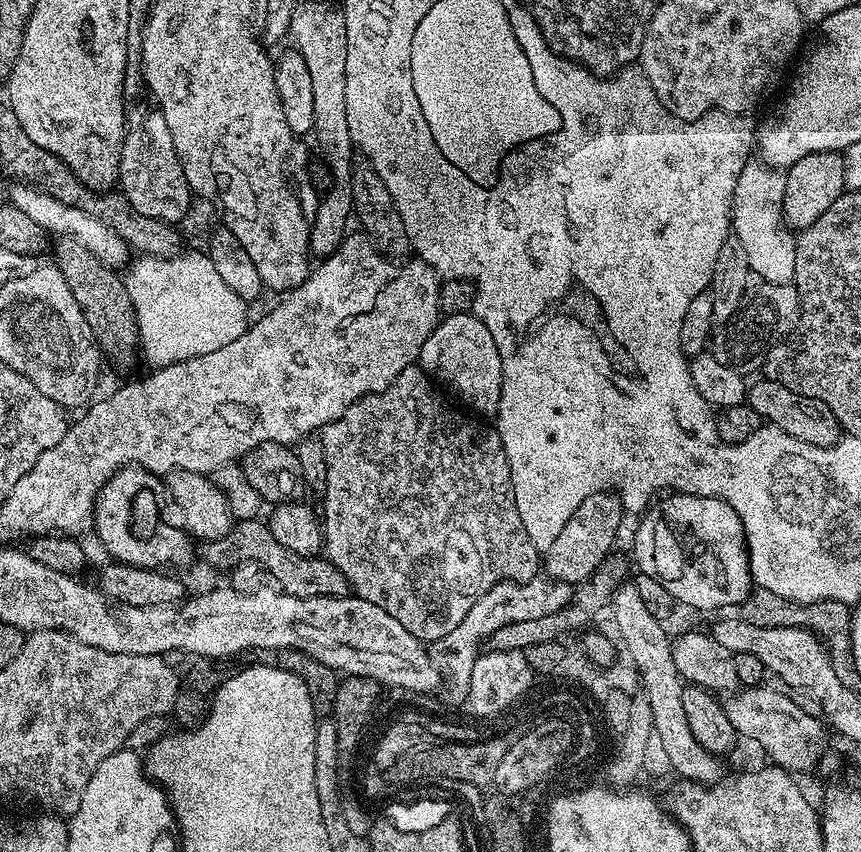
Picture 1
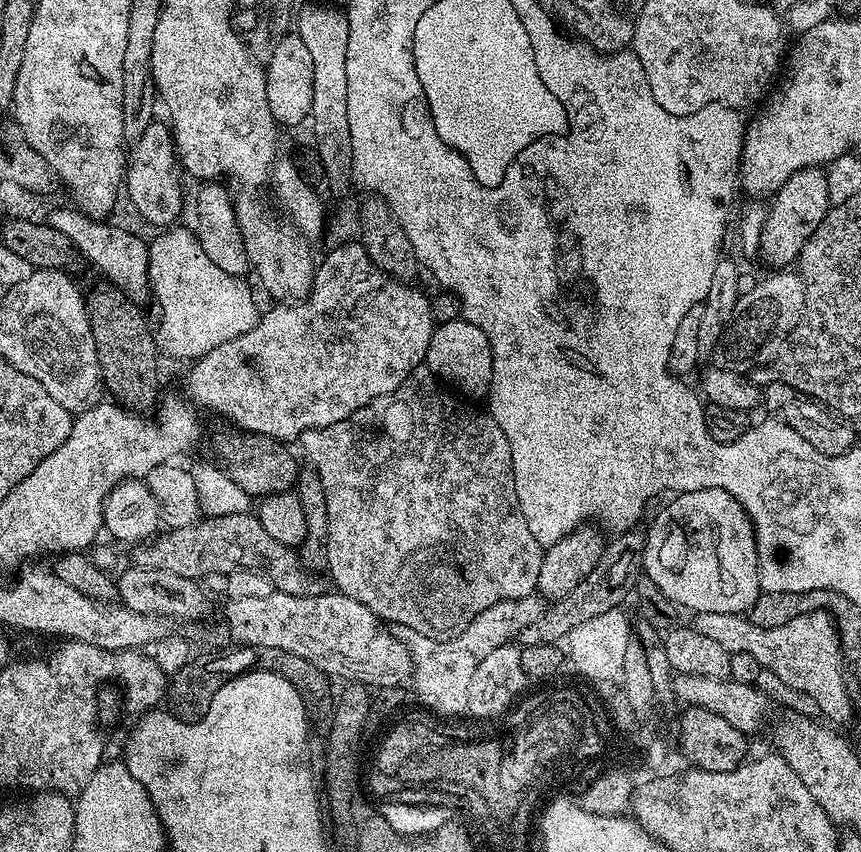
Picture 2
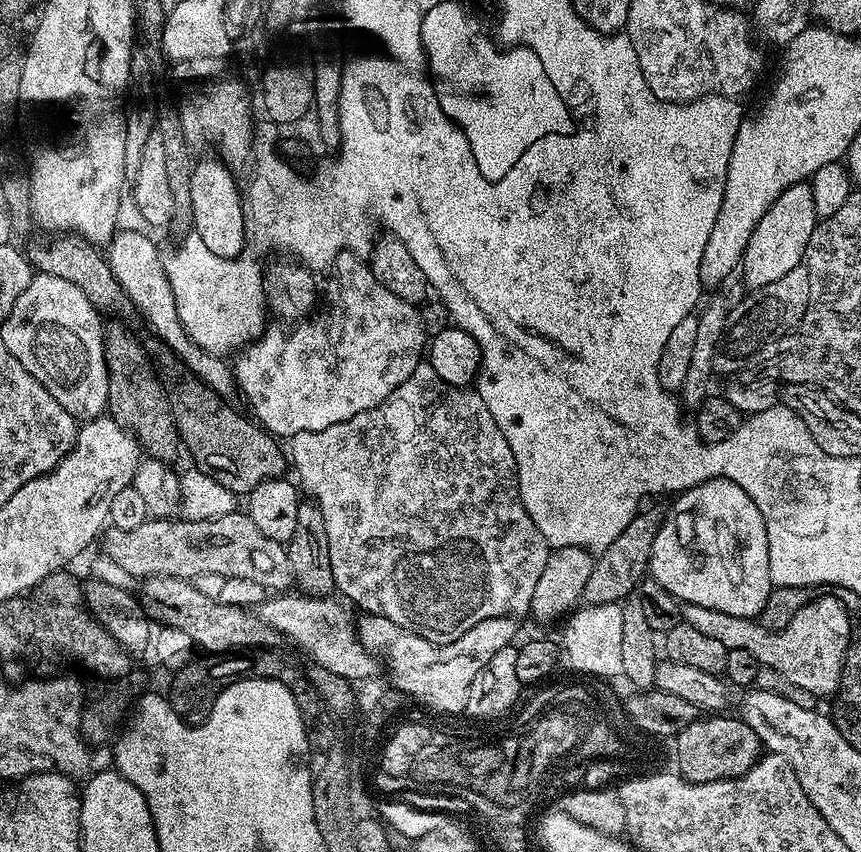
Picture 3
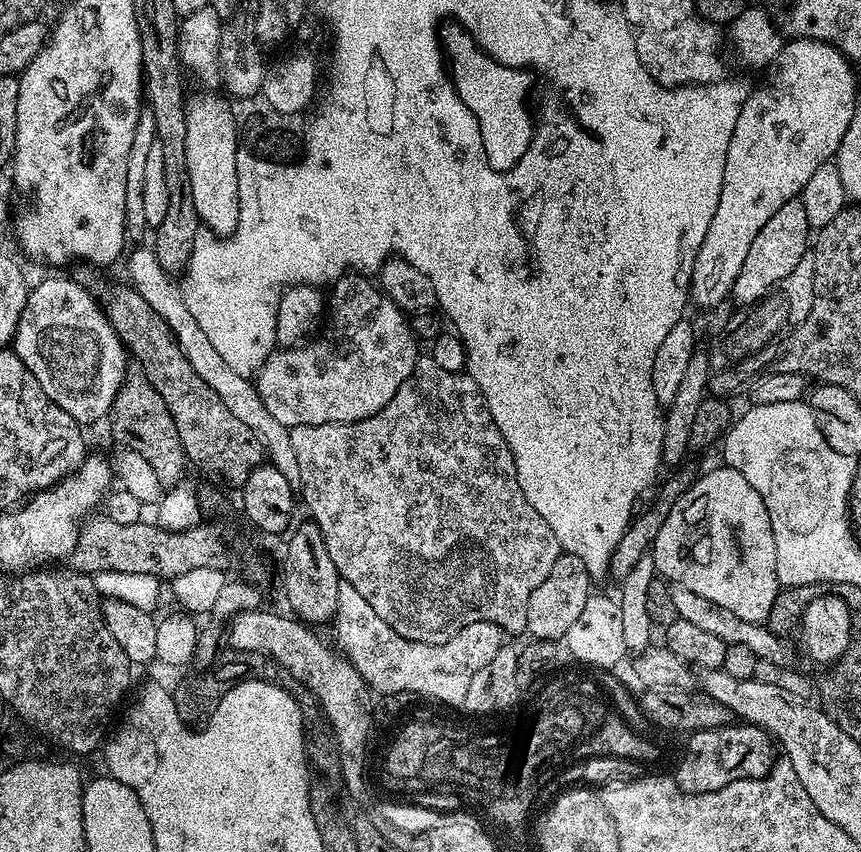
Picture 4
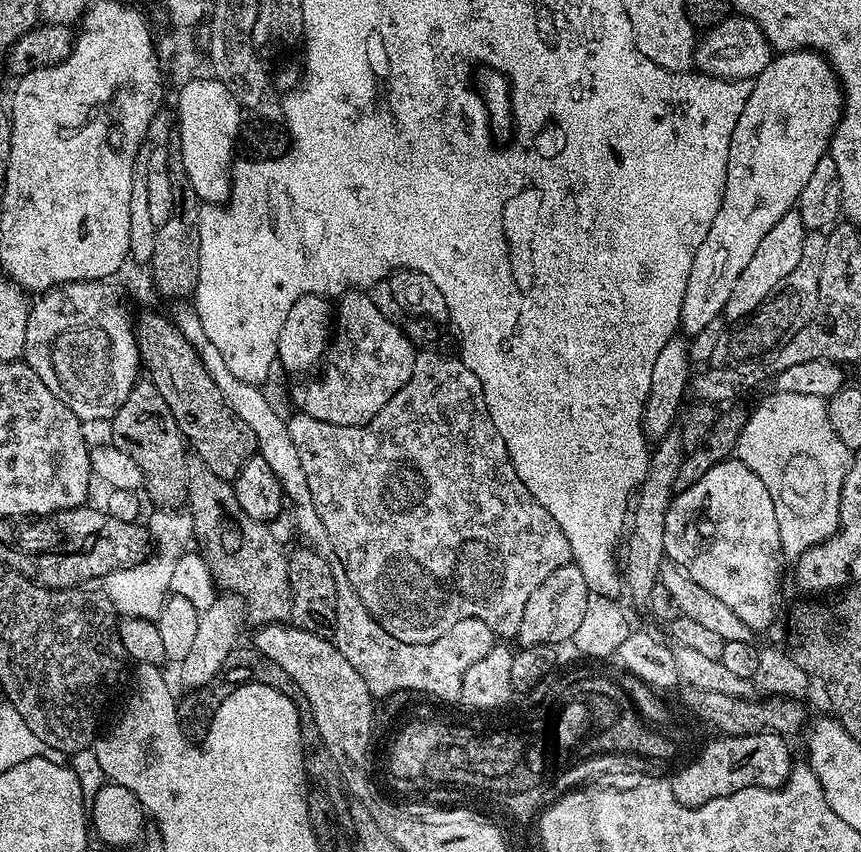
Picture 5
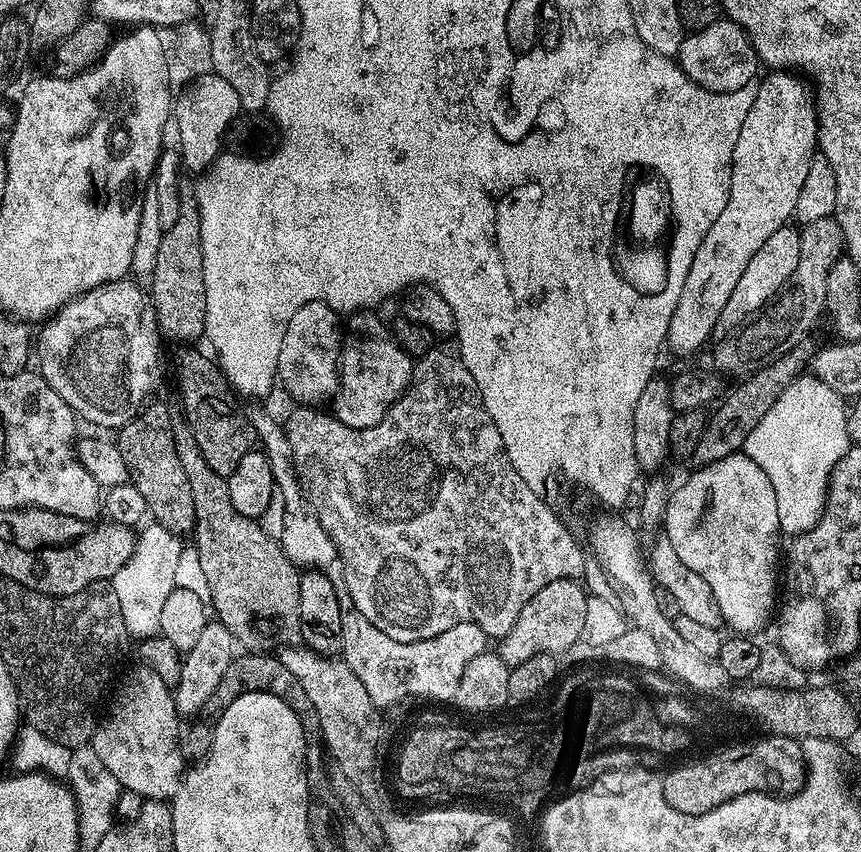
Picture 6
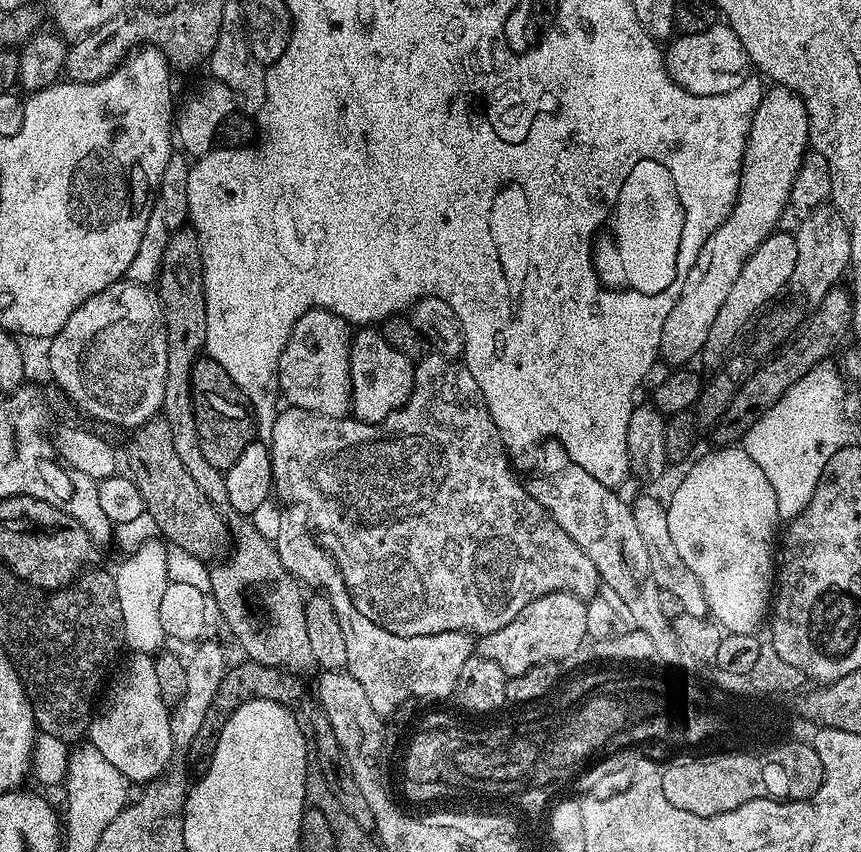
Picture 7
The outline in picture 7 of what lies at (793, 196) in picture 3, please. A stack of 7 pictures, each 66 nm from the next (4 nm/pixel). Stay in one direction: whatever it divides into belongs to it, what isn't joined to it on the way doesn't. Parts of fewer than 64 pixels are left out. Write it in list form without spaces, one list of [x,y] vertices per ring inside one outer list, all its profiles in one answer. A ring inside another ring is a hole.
[[[777,230],[770,233],[762,243],[746,258],[742,266],[742,274],[734,282],[730,289],[730,295],[726,302],[718,309],[718,315],[714,317],[714,326],[710,326],[710,338],[706,338],[706,346],[702,353],[702,360],[705,360],[710,367],[719,369],[720,356],[728,352],[732,343],[737,343],[736,335],[740,328],[747,329],[755,321],[758,314],[765,311],[767,305],[783,292],[787,286],[790,274],[794,274],[794,262],[798,262],[798,242],[791,231],[783,232]]]

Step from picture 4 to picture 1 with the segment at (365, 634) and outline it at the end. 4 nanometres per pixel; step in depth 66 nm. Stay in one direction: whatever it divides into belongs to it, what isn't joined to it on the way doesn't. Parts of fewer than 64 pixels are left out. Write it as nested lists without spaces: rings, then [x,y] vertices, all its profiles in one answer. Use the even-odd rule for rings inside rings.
[[[551,578],[496,584],[486,594],[482,594],[482,598],[474,602],[474,606],[470,606],[470,614],[466,614],[466,618],[462,618],[462,622],[454,626],[450,634],[431,641],[428,656],[430,658],[437,656],[438,662],[442,662],[449,671],[455,689],[463,689],[468,681],[469,669],[474,668],[474,662],[480,656],[486,641],[496,630],[514,622],[529,621],[530,618],[541,618],[546,614],[554,614],[555,611],[566,607],[572,594],[573,589],[569,585]]]

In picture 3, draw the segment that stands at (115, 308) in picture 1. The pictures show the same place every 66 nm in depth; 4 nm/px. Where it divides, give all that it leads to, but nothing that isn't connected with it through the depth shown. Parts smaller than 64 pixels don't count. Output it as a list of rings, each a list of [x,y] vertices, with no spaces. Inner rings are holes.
[[[112,322],[104,330],[104,357],[108,367],[107,415],[135,436],[151,459],[172,462],[182,452],[180,432],[172,416],[172,403],[168,401],[165,385],[156,381],[158,368],[153,357],[152,360],[148,357],[139,338],[124,324],[127,323]]]

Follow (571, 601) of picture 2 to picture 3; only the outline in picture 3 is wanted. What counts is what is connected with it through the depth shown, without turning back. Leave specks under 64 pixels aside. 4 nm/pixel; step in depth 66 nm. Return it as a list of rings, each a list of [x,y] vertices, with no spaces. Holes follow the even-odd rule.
[[[641,507],[630,526],[626,526],[626,530],[622,530],[622,534],[618,534],[618,538],[614,538],[614,542],[610,542],[610,546],[606,546],[606,550],[595,557],[592,573],[584,591],[585,605],[619,604],[637,591],[638,585],[649,571],[648,563],[654,550],[654,538],[658,538],[658,530],[666,515],[663,507],[648,507]]]

